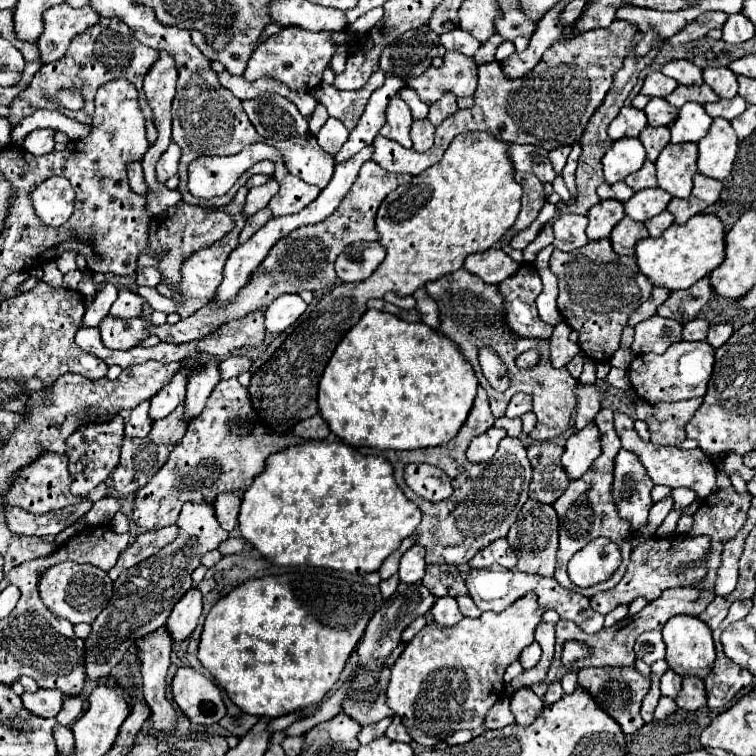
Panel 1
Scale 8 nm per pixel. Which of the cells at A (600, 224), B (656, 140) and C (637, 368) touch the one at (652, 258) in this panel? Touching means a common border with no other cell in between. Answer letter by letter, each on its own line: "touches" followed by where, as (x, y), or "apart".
A: apart
B: apart
C: apart

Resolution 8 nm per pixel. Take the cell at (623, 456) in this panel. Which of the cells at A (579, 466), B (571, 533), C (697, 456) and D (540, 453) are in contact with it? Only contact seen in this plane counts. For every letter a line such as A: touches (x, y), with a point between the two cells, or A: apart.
A: apart
B: touches (613, 498)
C: touches (641, 464)
D: apart

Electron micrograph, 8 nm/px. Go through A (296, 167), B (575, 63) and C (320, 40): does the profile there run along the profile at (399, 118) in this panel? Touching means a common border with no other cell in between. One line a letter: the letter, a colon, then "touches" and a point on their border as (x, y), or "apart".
A: apart
B: touches (395, 141)
C: apart

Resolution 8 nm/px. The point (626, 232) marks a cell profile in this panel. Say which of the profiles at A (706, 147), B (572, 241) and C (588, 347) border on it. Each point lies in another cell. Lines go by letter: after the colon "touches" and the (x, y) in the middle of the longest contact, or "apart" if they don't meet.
A: apart
B: apart
C: touches (618, 253)

